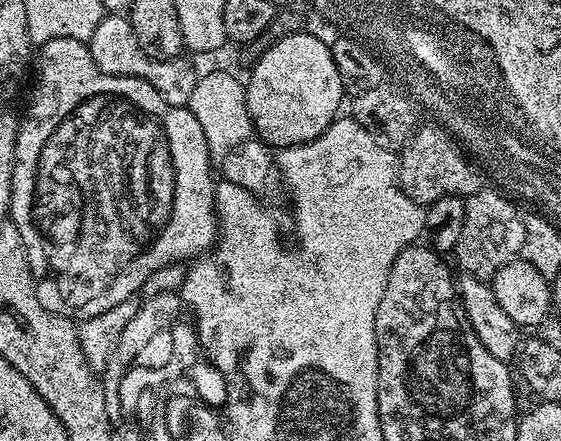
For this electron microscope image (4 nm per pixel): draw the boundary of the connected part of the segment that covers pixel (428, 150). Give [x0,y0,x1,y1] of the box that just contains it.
[398,123,478,207]

